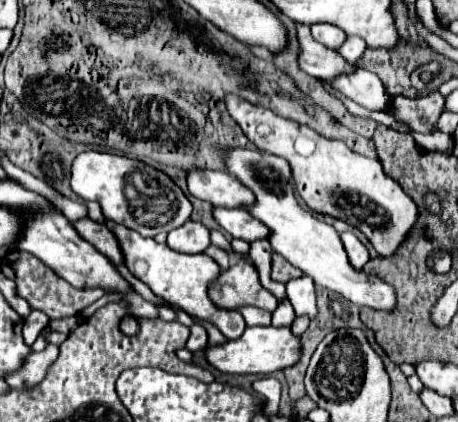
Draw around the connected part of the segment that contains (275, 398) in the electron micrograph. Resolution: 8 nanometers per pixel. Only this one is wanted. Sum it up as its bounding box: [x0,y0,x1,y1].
[253,376,281,406]

